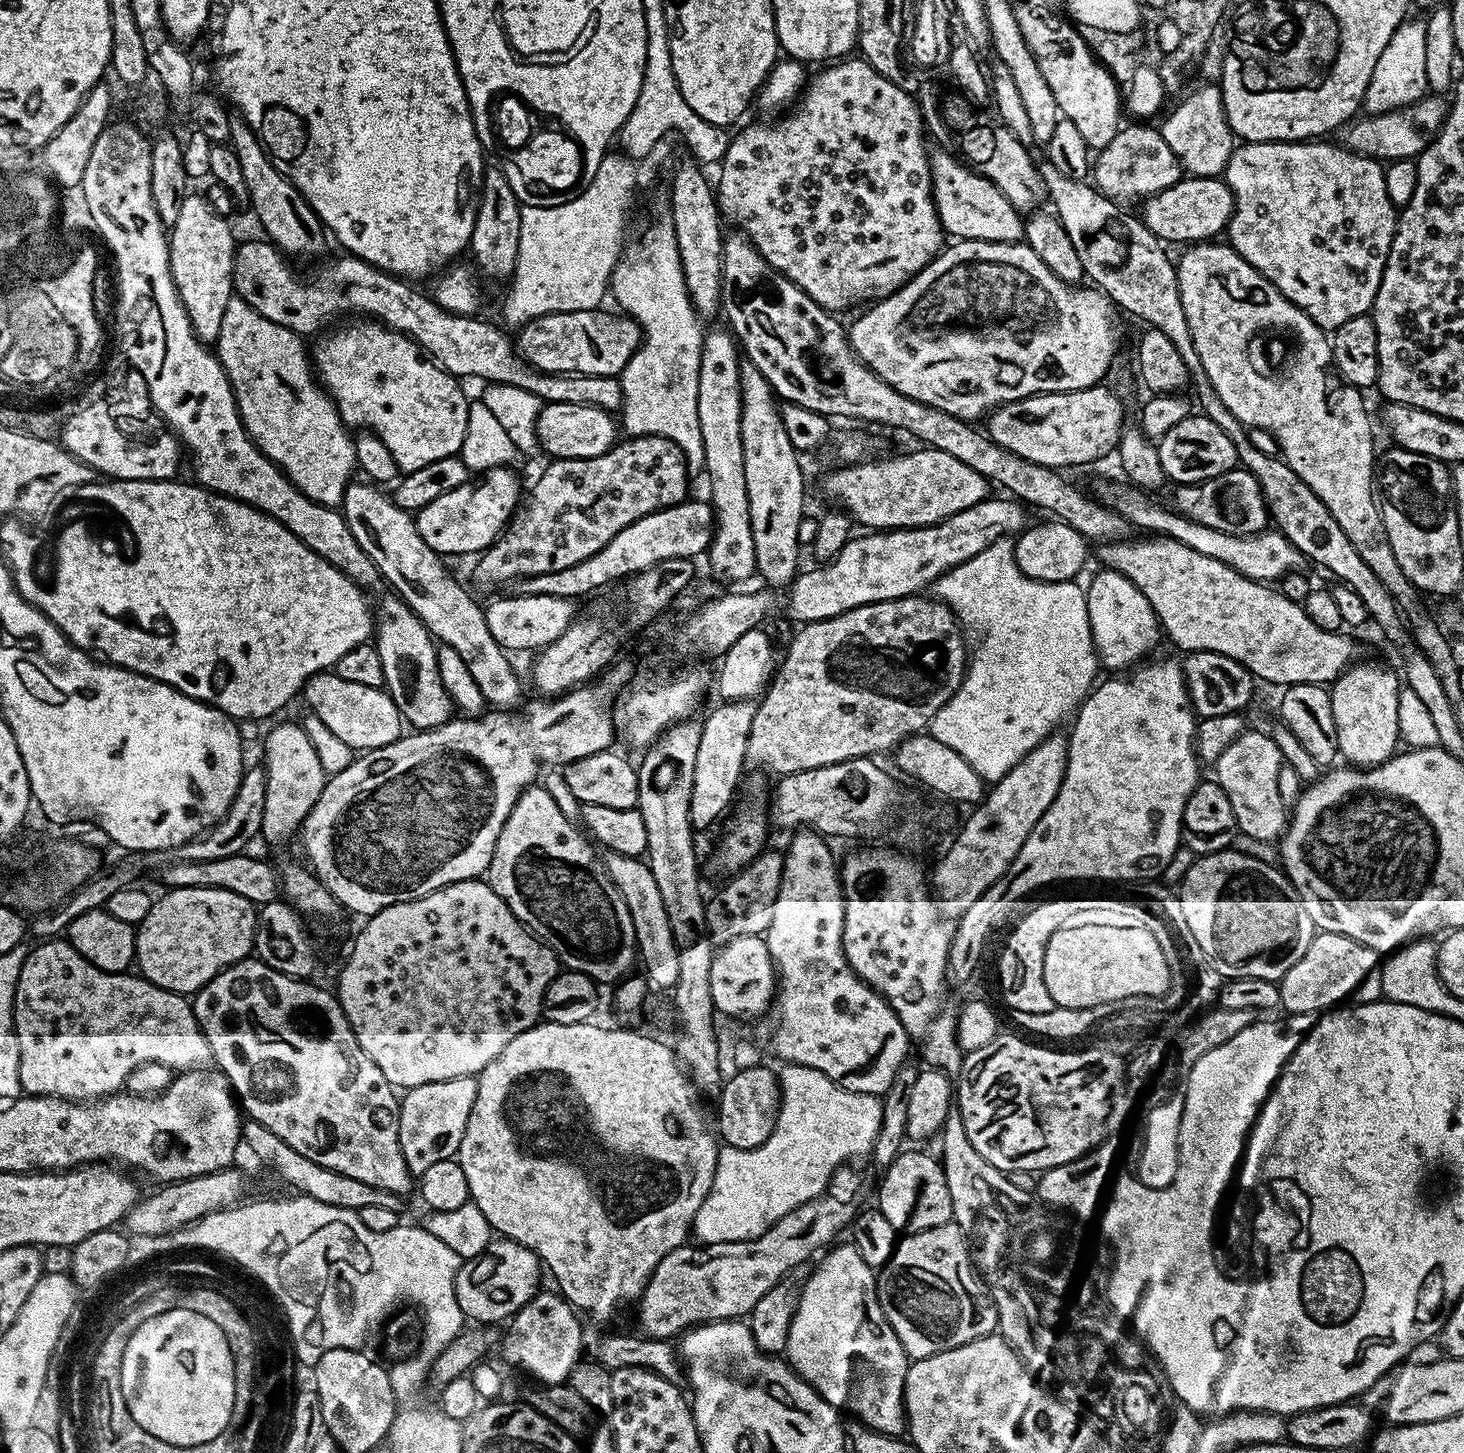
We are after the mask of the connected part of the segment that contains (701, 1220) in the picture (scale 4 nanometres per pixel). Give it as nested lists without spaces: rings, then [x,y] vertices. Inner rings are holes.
[[[785,1063],[781,1068],[784,1069],[778,1072],[780,1109],[770,1138],[757,1148],[720,1148],[714,1180],[692,1222],[691,1235],[701,1244],[753,1240],[761,1236],[778,1218],[823,1194],[837,1168],[852,1162],[863,1152],[864,1155],[871,1153],[878,1138],[884,1105],[881,1097],[846,1090],[810,1066]]]

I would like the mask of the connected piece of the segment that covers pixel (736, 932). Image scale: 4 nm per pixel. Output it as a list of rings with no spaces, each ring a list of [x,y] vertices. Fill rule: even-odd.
[[[765,850],[745,864],[716,897],[707,901],[704,913],[708,923],[708,935],[713,945],[729,944],[739,936],[764,936],[774,918],[774,902],[782,882],[783,855]]]

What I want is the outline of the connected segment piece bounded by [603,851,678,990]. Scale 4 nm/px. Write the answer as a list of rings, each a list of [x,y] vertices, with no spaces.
[[[609,851],[603,857],[604,869],[610,874],[618,894],[630,910],[630,922],[634,922],[636,951],[639,963],[644,963],[643,975],[653,989],[675,989],[678,982],[678,950],[674,946],[674,934],[670,934],[670,918],[666,918],[666,906],[662,906],[662,893],[658,891],[658,882],[643,859],[623,856],[622,853]]]

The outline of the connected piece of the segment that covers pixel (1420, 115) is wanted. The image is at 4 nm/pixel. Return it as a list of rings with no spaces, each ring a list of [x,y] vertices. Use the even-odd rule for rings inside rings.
[[[1432,94],[1404,108],[1376,115],[1368,114],[1364,116],[1365,120],[1357,119],[1349,123],[1346,128],[1347,147],[1362,156],[1371,156],[1373,160],[1381,162],[1411,160],[1419,156],[1429,142],[1440,133],[1440,127],[1444,124],[1446,104],[1440,100],[1442,99],[1439,95]]]

